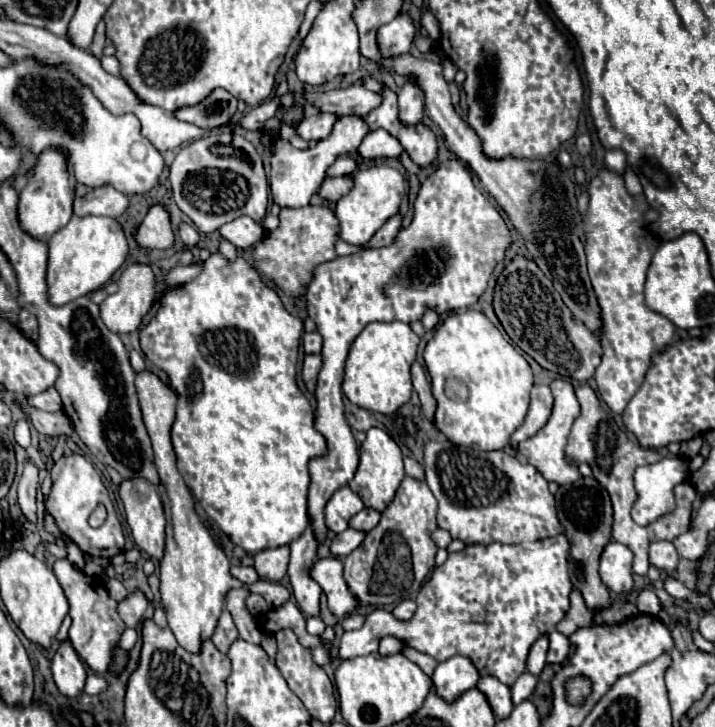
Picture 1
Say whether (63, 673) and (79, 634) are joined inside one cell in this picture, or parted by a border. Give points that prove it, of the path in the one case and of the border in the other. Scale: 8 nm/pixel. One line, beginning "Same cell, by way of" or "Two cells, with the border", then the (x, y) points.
Two cells, with the border (69, 639), (89, 670)

